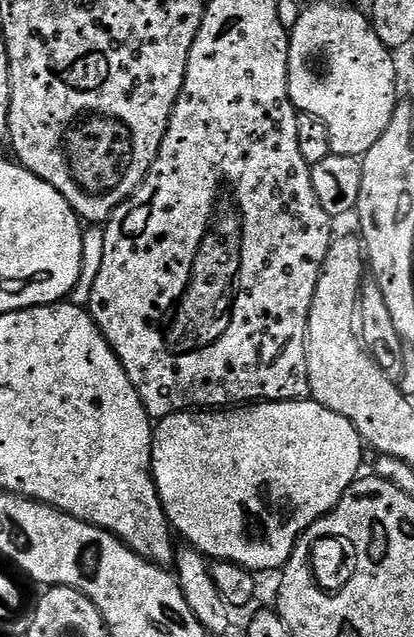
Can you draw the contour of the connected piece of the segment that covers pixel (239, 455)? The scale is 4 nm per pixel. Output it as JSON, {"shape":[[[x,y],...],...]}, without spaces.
{"shape":[[[316,400],[263,401],[250,403],[245,407],[226,407],[221,411],[187,411],[161,418],[152,429],[150,470],[154,472],[156,491],[160,495],[160,503],[170,521],[171,530],[181,540],[183,537],[186,540],[183,542],[187,546],[199,549],[208,559],[231,561],[255,574],[263,575],[262,573],[268,572],[269,569],[281,570],[290,560],[296,543],[302,538],[302,535],[308,532],[321,517],[327,517],[338,506],[342,496],[350,490],[351,485],[363,472],[362,449],[364,450],[364,442],[356,431],[356,427],[352,423],[348,423],[348,419],[344,419],[344,415],[336,415],[336,411],[324,407]]]}

